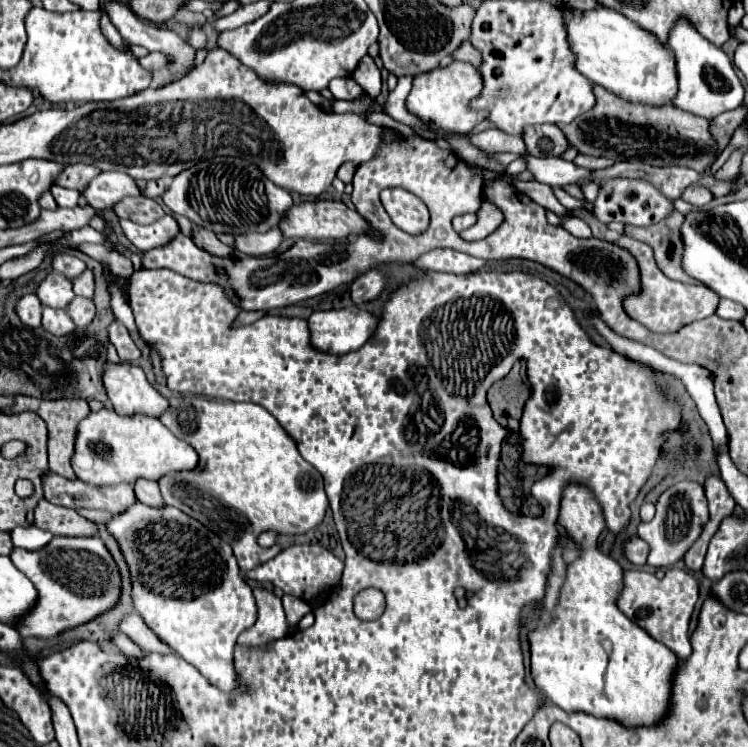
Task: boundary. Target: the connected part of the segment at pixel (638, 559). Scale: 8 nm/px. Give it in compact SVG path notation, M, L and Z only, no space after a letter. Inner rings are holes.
M631 537L625 542L625 553L627 553L631 563L645 565L647 563L647 555L649 555L649 545L639 537Z

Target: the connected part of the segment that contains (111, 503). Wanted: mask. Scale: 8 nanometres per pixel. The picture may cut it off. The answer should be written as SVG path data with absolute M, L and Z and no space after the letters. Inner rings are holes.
M47 473L43 479L45 487L45 499L49 503L67 507L67 509L101 509L109 511L111 515L121 515L131 505L137 503L137 497L133 493L133 487L87 487L87 483L81 483L79 479L67 481L61 475Z

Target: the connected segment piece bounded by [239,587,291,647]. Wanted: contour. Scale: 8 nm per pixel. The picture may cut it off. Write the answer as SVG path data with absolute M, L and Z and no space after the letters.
M255 587L253 593L257 599L259 617L257 617L257 623L239 637L239 643L243 647L265 647L273 641L283 639L291 631L291 627L285 619L281 599L275 597L273 591Z

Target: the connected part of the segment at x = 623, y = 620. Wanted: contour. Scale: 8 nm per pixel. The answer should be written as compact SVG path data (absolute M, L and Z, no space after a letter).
M571 485L563 491L559 523L581 543L583 555L567 565L565 585L555 609L557 617L529 633L533 681L553 705L565 711L585 711L631 729L653 727L671 709L671 685L681 659L617 607L623 567L595 547L605 523L601 507L583 485Z

